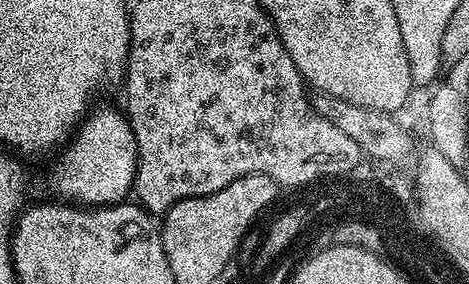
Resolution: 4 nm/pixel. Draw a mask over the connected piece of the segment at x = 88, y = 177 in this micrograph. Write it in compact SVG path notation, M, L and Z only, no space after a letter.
M110 107L96 111L85 116L84 122L61 148L62 156L50 171L50 187L58 194L55 196L71 205L111 207L113 203L123 202L134 185L138 150L125 114Z

